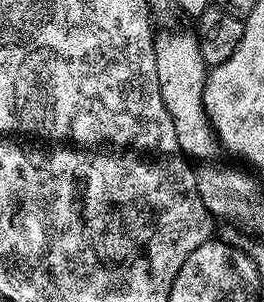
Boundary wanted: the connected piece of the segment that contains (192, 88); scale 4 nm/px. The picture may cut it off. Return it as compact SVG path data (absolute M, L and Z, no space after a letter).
M192 31L173 32L170 36L158 35L155 40L155 66L159 70L163 106L167 106L171 122L175 122L175 134L179 138L182 152L194 161L211 159L216 152L219 152L219 145L205 108L201 104L207 66L199 51L196 35Z

